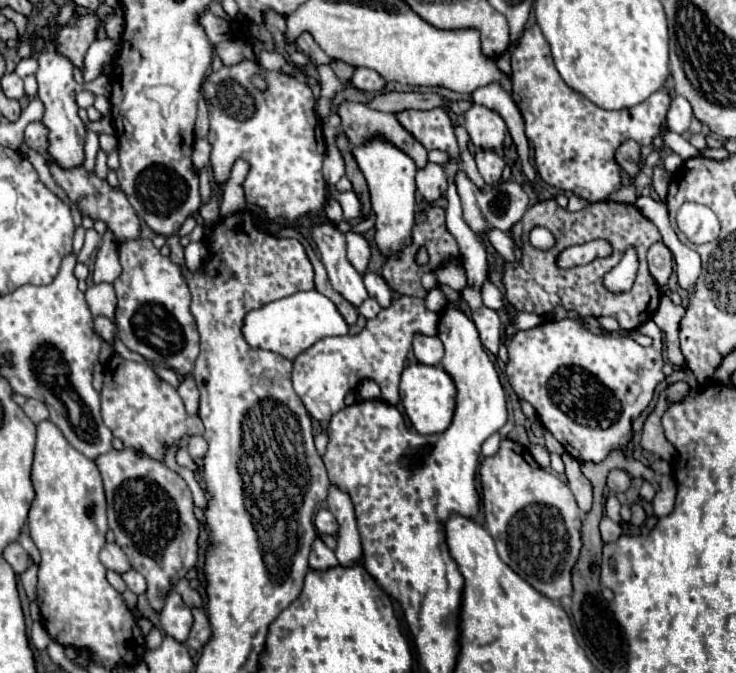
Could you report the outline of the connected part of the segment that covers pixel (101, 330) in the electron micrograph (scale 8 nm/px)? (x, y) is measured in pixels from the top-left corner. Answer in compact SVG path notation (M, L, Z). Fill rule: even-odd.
M100 316L94 320L94 326L96 326L96 332L106 340L106 342L112 342L114 340L114 324L112 320Z

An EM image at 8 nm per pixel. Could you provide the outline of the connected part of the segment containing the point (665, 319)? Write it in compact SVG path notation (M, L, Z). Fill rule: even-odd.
M662 296L660 306L652 318L656 322L656 326L664 332L666 352L668 352L668 360L672 364L684 364L684 356L680 352L680 342L678 342L678 322L684 316L684 312L686 312L684 306L676 306L666 296Z

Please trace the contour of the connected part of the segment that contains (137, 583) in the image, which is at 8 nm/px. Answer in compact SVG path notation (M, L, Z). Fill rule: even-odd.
M128 570L126 574L122 574L128 590L132 590L134 594L144 594L146 592L146 578L142 574L138 574L136 570Z

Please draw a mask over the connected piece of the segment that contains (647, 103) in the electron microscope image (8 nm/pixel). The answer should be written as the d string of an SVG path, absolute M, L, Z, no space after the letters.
M538 24L526 28L518 40L518 46L512 54L512 84L514 84L512 98L524 116L526 138L528 138L528 142L532 142L538 174L542 176L542 180L546 184L550 184L558 190L572 190L576 196L584 198L590 204L606 200L608 194L616 192L622 186L620 166L614 160L616 148L628 138L636 140L642 146L652 144L652 138L656 134L660 134L660 124L666 120L666 112L670 106L670 96L664 90L658 90L648 100L644 100L642 104L638 104L634 108L626 108L626 110L598 108L594 102L584 98L580 92L576 92L568 84L564 84L562 76L558 74L558 70L554 66L550 46L548 46L542 30L538 28Z

